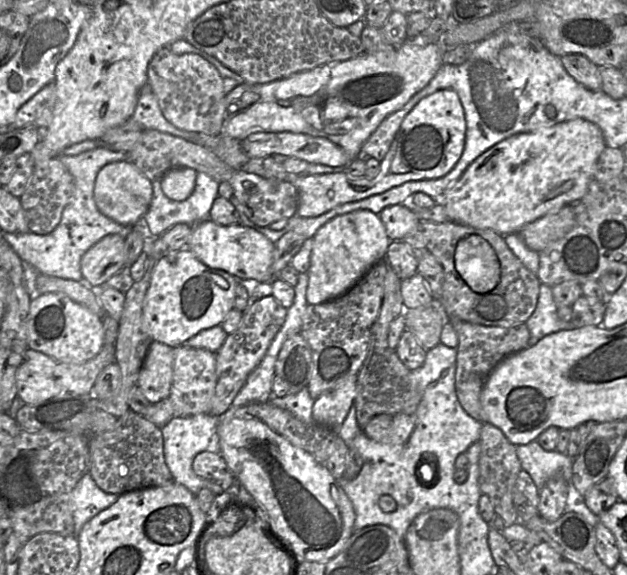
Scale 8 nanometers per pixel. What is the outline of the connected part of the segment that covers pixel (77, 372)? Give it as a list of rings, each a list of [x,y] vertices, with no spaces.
[[[105,343],[93,359],[83,364],[70,364],[59,362],[41,352],[28,348],[16,371],[17,396],[26,404],[37,405],[61,395],[92,394],[100,373],[108,365],[115,362],[115,353],[115,344]]]

